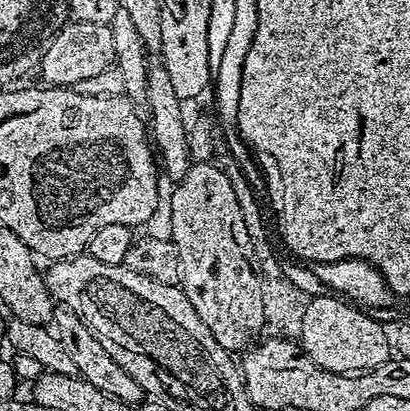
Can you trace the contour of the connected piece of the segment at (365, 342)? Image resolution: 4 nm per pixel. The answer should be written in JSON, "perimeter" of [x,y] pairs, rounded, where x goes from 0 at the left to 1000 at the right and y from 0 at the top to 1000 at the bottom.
{"perimeter":[[[805,713],[759,725],[732,793],[732,842],[761,881],[780,888],[780,898],[800,898],[810,908],[859,912],[917,898],[917,888],[937,888],[937,878],[956,871],[956,856],[939,793],[929,783],[922,788],[907,769],[861,735]]]}

